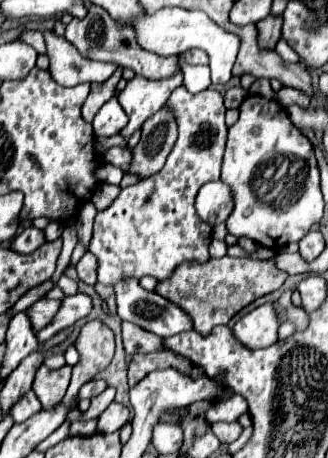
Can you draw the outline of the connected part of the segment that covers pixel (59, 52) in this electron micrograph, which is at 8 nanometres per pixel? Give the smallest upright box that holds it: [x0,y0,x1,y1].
[45,31,117,87]

